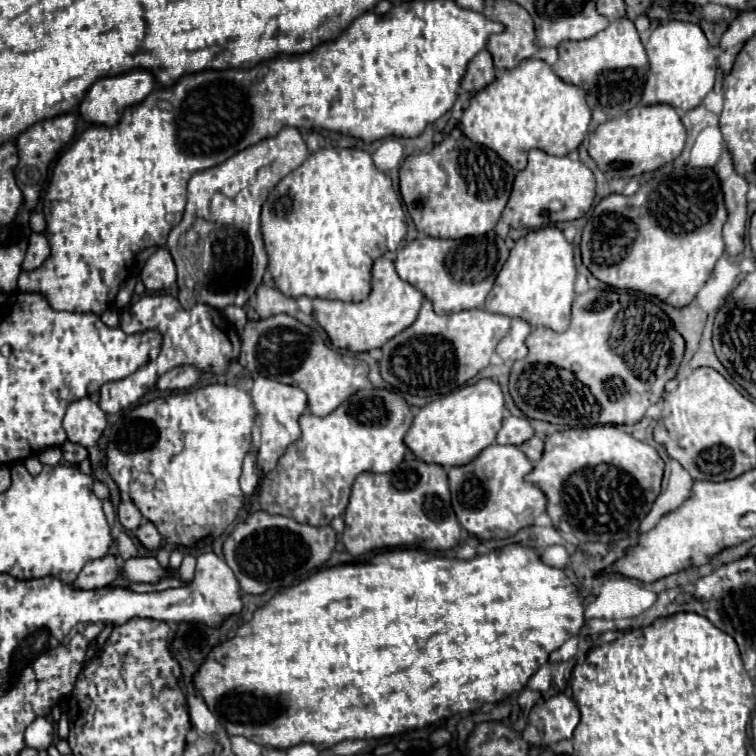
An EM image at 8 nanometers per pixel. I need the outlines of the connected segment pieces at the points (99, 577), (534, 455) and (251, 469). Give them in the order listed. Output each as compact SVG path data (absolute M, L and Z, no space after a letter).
M102 557L102 559L94 559L90 561L80 575L76 577L76 581L72 583L74 589L80 591L92 591L92 589L102 589L108 587L116 577L120 575L120 567L116 563L116 557Z
M532 437L532 439L528 439L528 441L524 441L522 445L520 445L520 451L532 461L532 463L538 463L538 459L540 459L540 455L542 455L542 451L544 451L544 443L542 443L542 439L540 437Z
M250 449L248 455L244 457L240 487L246 495L254 495L254 491L258 487L258 469L256 469L256 451L254 449Z

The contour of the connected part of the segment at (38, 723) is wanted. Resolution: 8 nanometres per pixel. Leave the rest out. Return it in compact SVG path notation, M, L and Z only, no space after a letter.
M36 717L36 721L28 727L24 739L32 749L48 749L54 739L54 725L46 717Z

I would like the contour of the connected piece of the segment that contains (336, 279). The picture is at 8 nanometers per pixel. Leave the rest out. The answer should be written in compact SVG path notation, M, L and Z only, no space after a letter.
M330 147L330 149L320 149L316 153L310 153L310 157L292 173L288 173L268 195L266 203L262 205L262 233L264 233L264 243L268 251L268 271L274 277L276 287L286 295L286 297L320 297L320 299L340 299L340 301L364 301L370 293L370 269L372 263L382 257L388 251L394 251L405 238L406 215L398 192L394 189L392 180L388 175L376 169L372 155L362 149L340 149L340 147Z

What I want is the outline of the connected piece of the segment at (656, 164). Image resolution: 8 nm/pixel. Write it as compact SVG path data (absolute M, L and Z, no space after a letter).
M652 105L652 107L634 107L628 115L610 119L598 125L590 133L588 153L596 161L598 169L614 179L614 177L636 177L642 173L650 173L660 169L662 165L680 157L686 143L686 129L680 121L680 115L670 105Z

